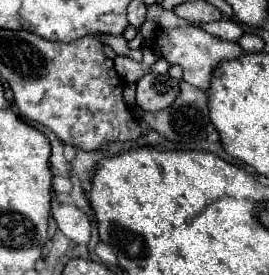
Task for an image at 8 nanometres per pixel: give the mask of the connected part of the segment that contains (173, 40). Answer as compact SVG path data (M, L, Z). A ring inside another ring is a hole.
M183 26L183 28L163 28L157 36L157 44L163 52L163 58L169 60L169 64L179 64L183 68L183 80L199 90L209 90L213 70L223 60L235 60L243 54L239 44L229 44L225 40L217 40L217 36L209 36L205 30L195 26Z

